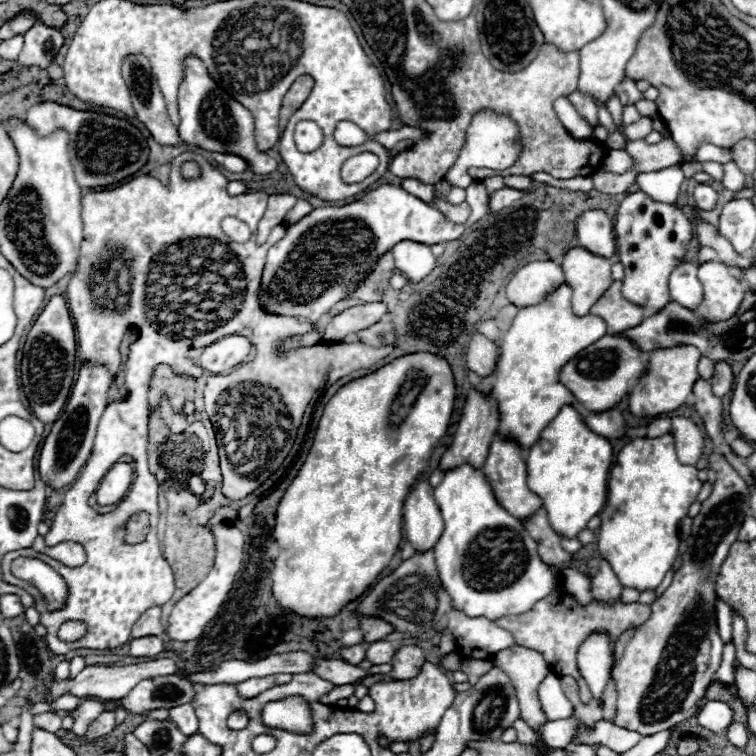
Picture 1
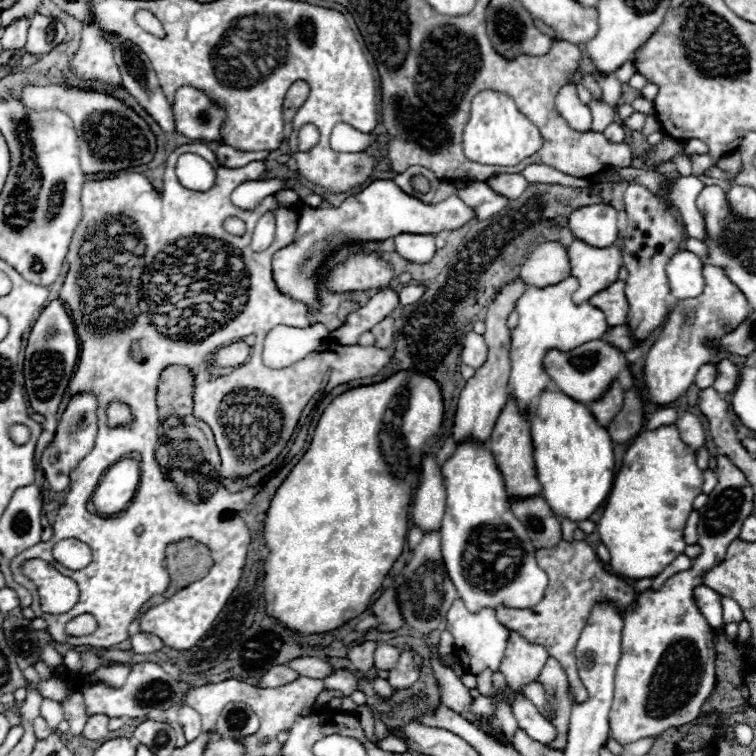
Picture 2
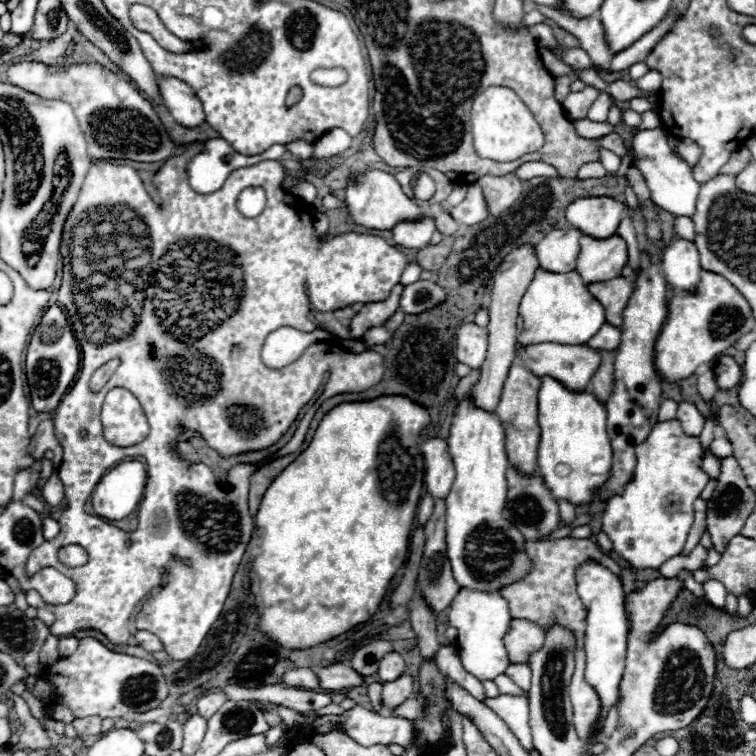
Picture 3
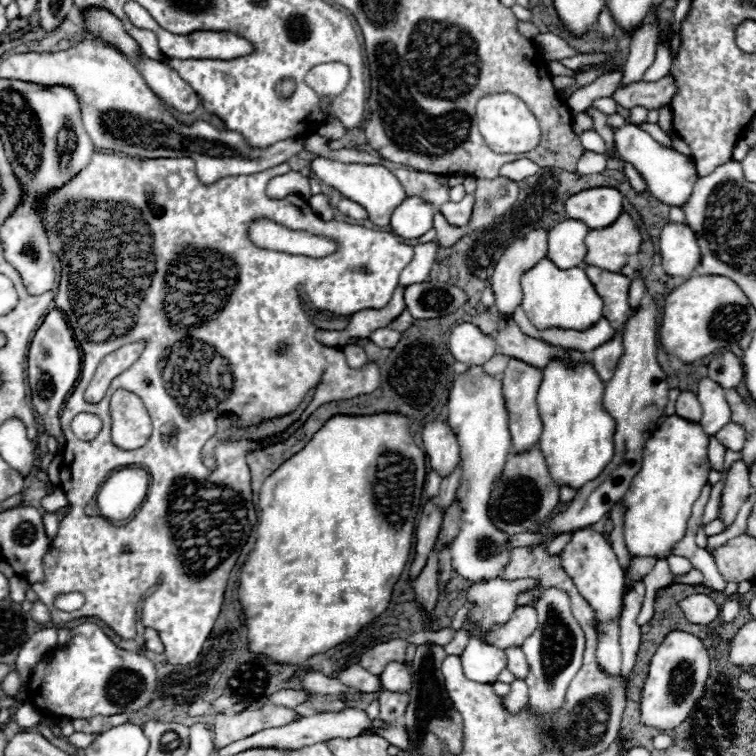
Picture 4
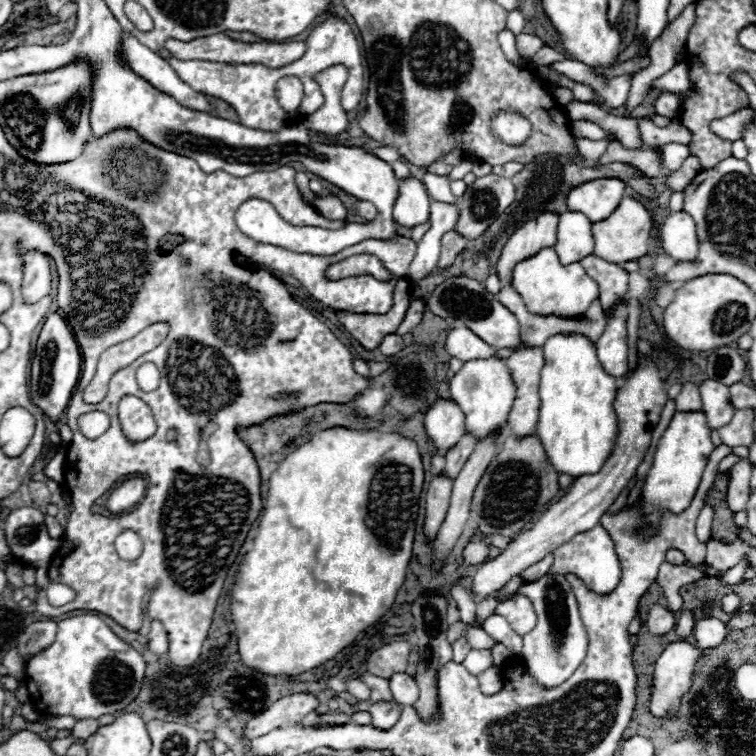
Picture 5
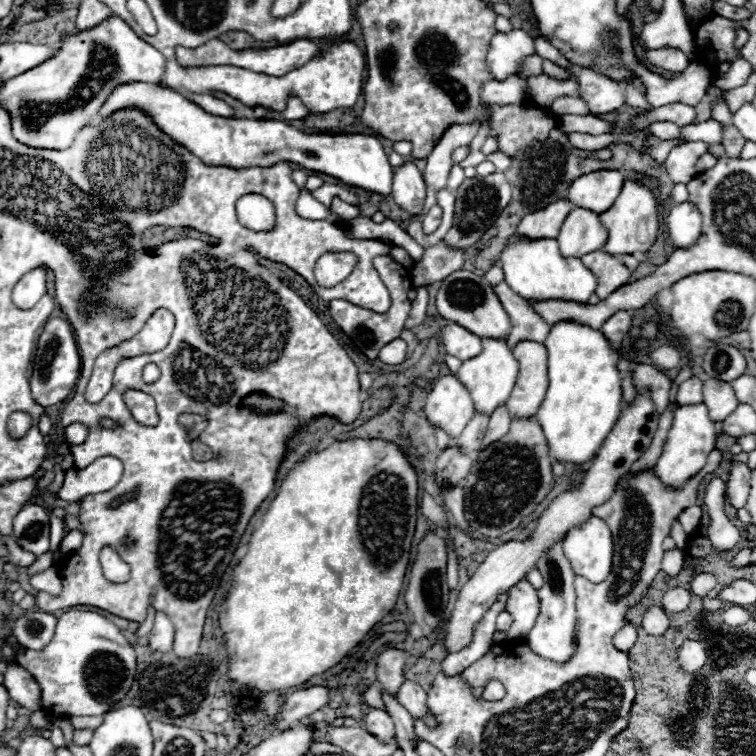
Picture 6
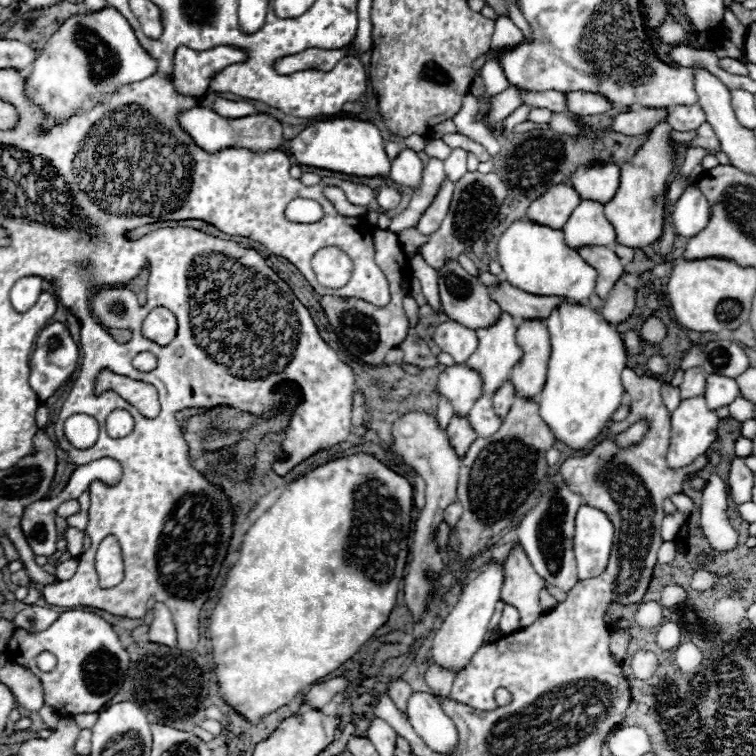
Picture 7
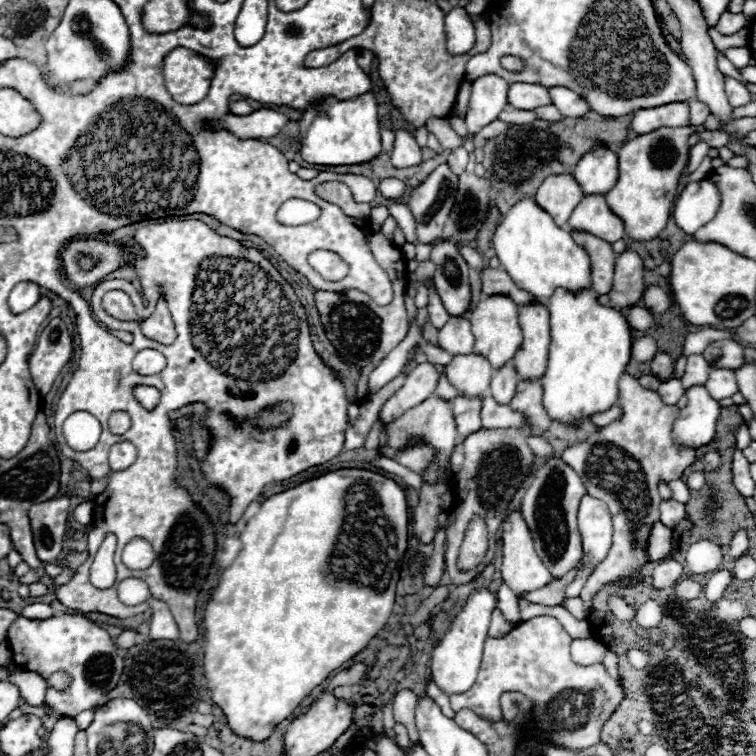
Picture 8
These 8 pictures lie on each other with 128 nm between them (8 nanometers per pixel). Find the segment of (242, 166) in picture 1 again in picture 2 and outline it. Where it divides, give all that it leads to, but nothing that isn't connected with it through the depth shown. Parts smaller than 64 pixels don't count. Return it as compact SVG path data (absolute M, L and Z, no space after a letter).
M220 144L218 146L218 152L216 152L216 160L220 166L226 166L226 168L242 168L250 162L256 162L256 160L266 160L270 152L268 150L262 150L262 152L240 152L240 150L234 150L232 146L226 146L226 144Z

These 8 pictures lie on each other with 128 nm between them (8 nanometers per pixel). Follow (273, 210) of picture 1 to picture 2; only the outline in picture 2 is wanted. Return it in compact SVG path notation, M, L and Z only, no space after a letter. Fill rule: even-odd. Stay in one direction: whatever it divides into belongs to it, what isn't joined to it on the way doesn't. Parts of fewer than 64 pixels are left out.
M280 190L278 194L274 194L274 198L284 206L294 206L300 202L300 196L294 190ZM266 212L258 220L258 224L254 228L254 234L252 234L252 248L256 252L262 252L262 250L266 250L270 246L272 238L274 238L274 222L276 222L274 212Z

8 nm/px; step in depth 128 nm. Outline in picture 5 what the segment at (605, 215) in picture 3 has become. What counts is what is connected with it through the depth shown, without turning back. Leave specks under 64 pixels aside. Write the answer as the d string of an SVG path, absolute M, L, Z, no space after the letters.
M618 178L586 182L568 194L568 210L582 212L590 222L606 220L624 198L626 184Z

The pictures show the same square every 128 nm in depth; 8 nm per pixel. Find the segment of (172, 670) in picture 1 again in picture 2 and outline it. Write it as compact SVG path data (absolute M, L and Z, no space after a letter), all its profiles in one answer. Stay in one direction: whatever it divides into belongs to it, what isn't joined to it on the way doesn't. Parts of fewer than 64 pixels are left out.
M118 664L118 666L98 668L98 670L96 670L96 676L98 676L104 684L108 684L108 686L112 686L112 688L124 686L128 674L130 674L130 664Z

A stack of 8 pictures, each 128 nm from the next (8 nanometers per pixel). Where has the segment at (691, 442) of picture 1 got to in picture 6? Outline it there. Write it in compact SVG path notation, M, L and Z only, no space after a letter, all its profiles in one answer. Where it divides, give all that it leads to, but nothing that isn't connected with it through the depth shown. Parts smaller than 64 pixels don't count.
M688 378L686 382L680 384L678 394L676 394L676 404L686 406L686 404L700 404L702 402L702 380L698 378Z

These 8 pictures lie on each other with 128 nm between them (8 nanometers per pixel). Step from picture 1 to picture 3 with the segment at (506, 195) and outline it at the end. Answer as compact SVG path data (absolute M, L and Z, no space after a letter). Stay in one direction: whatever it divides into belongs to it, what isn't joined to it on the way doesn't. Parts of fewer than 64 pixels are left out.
M470 184L466 198L456 208L450 210L450 216L458 224L464 224L464 226L474 226L474 224L486 220L488 218L488 206L486 206L482 188L478 184Z

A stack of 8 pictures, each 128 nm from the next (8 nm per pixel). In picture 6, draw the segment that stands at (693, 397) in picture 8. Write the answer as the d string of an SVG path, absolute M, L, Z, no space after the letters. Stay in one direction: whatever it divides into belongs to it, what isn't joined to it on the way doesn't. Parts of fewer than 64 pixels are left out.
M704 404L700 406L678 406L674 412L674 422L668 432L668 438L664 442L662 454L654 466L654 474L660 478L660 482L668 488L680 488L684 486L694 474L698 474L708 454L716 446L716 434L714 434L714 422L708 418L708 408Z

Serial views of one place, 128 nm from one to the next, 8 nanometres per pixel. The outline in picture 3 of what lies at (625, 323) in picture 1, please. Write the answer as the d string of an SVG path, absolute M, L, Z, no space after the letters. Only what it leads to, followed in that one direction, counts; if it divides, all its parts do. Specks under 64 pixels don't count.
M614 278L610 282L594 282L588 286L590 294L604 306L606 322L612 326L622 326L622 310L634 292L634 282L630 278Z

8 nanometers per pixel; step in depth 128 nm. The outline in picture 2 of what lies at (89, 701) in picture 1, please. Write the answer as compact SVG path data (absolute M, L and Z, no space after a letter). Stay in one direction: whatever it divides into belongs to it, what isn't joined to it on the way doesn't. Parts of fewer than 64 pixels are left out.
M74 694L68 702L62 704L64 708L64 718L70 722L70 734L74 736L80 736L90 714L86 712L86 704L84 704L84 698L82 694Z

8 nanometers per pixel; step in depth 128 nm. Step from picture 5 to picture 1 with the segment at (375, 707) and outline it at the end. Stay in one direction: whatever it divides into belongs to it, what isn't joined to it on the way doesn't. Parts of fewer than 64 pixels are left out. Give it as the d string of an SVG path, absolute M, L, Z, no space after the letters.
M406 644L406 646L400 646L392 658L392 672L390 672L390 678L394 680L406 680L406 678L412 678L414 674L420 672L422 664L424 664L424 652L422 648L414 646L414 644Z

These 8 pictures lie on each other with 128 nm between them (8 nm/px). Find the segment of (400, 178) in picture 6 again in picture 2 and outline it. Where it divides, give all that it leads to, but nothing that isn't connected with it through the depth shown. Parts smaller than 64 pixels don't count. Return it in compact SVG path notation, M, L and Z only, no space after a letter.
M400 234L394 238L396 252L414 262L414 264L426 264L434 258L434 236L422 236L422 234Z

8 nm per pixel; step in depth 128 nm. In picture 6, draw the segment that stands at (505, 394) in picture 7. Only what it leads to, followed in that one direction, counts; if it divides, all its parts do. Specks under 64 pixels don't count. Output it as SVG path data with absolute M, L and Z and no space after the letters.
M500 406L500 408L492 414L492 418L490 418L490 424L488 424L486 434L484 434L484 440L482 440L482 448L486 448L486 446L490 446L492 442L500 440L500 438L508 432L508 428L510 428L510 414L508 414L506 406Z

